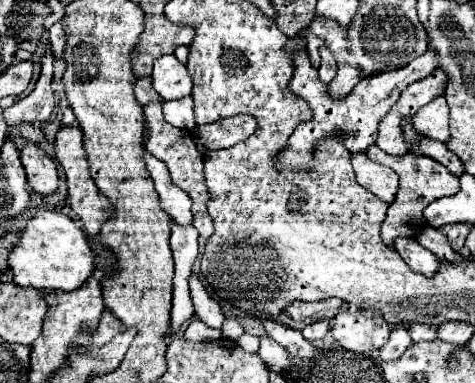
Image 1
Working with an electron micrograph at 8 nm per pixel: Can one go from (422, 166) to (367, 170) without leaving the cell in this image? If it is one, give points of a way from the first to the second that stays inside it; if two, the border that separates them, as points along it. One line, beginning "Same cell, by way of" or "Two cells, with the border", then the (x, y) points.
Two cells, with the border (366, 152), (374, 163), (385, 165), (398, 174), (398, 192), (394, 201), (389, 204)

